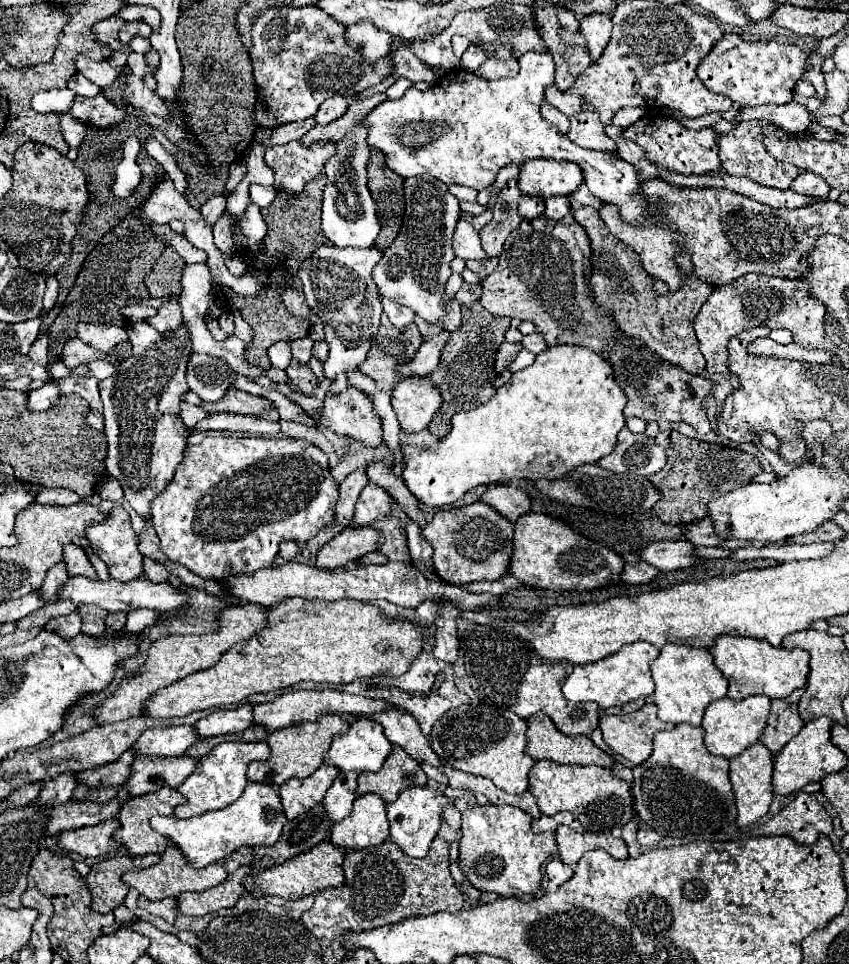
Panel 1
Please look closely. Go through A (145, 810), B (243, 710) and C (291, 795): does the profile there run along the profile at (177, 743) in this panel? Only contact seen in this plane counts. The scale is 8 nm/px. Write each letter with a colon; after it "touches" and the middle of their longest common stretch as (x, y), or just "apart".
A: apart
B: touches (197, 731)
C: apart

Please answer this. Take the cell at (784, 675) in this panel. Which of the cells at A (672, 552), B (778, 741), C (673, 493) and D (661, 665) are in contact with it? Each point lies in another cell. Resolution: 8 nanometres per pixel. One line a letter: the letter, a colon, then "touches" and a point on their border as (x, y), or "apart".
A: apart
B: touches (789, 694)
C: apart
D: touches (719, 670)

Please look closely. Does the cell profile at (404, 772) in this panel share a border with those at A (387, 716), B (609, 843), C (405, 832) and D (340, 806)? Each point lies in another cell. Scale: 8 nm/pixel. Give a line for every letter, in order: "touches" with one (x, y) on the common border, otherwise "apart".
A: touches (407, 753)
B: apart
C: touches (404, 790)
D: touches (357, 783)

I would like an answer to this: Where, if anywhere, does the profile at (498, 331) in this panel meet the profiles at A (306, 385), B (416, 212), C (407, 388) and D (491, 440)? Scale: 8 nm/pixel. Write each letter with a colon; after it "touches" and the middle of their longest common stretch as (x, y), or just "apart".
A: apart
B: touches (460, 323)
C: touches (439, 392)
D: touches (477, 406)

